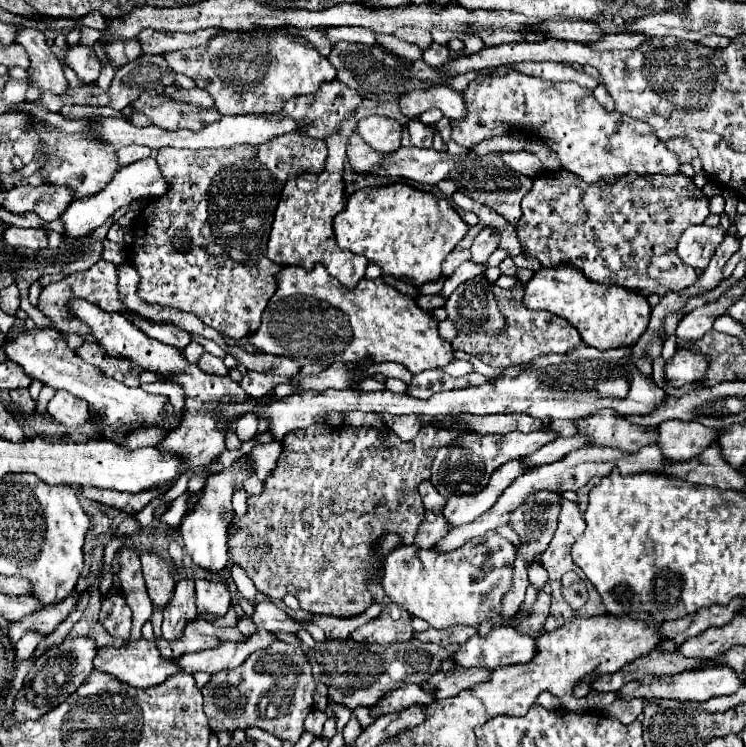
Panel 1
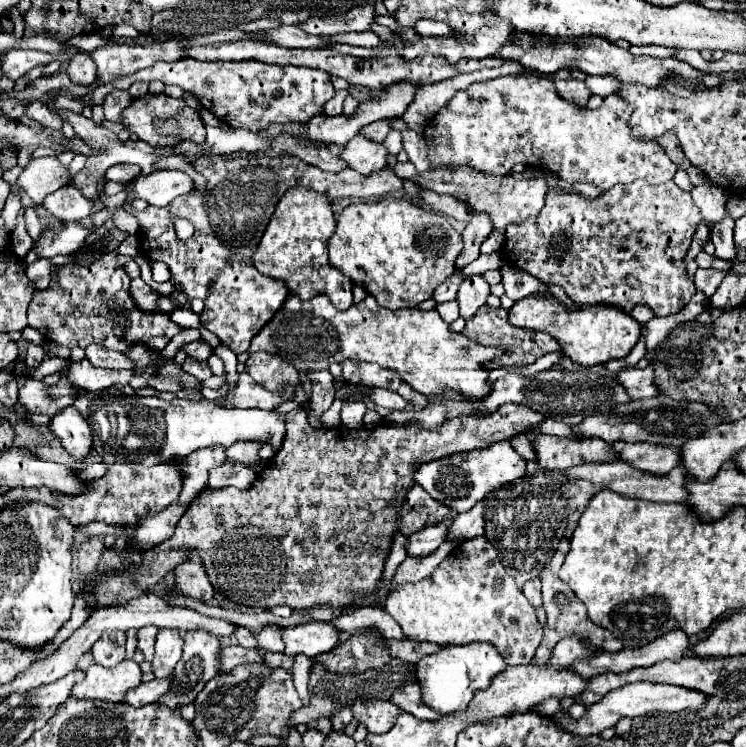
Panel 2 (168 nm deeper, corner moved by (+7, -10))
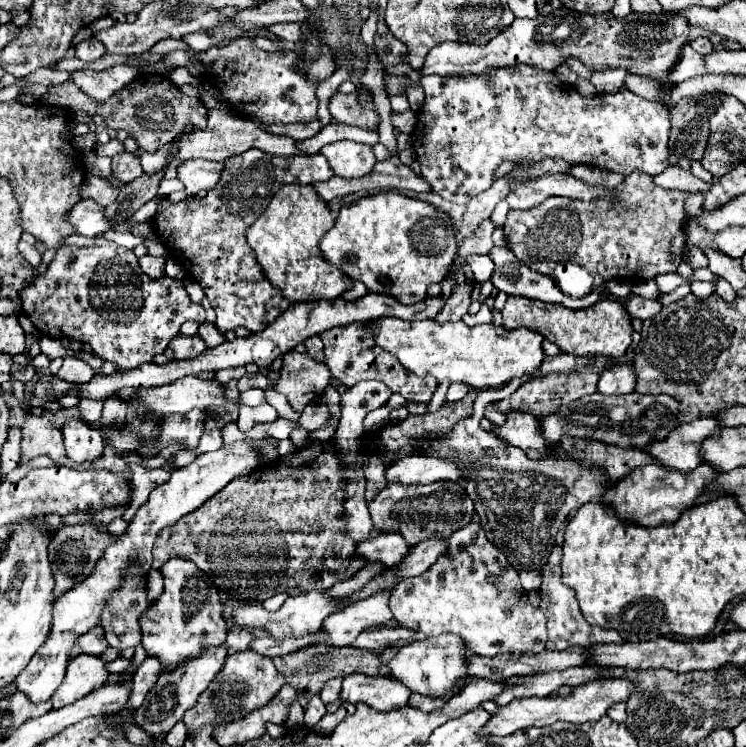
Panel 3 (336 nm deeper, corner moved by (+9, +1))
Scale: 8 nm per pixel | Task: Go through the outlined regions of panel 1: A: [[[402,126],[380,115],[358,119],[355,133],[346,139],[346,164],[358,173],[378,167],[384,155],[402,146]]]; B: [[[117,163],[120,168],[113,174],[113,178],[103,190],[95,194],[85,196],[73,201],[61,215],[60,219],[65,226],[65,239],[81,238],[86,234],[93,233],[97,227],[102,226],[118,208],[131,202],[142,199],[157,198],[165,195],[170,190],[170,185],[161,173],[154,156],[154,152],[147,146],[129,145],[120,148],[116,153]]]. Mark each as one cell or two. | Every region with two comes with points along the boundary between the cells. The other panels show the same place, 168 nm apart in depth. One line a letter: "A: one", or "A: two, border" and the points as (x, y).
A: two, border (356, 130), (356, 133), (366, 144), (383, 155)
B: two, border (153, 156), (147, 156), (120, 167)

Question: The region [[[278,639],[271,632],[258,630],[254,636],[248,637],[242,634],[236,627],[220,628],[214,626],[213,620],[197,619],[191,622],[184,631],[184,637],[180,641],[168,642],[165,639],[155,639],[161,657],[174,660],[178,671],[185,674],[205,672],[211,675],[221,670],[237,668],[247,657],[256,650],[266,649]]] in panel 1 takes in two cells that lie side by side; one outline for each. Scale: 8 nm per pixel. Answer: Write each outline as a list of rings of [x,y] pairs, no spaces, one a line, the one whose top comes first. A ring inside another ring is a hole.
[[[197,619],[191,622],[184,631],[184,637],[180,641],[168,642],[165,639],[155,639],[161,657],[174,660],[193,652],[216,649],[224,642],[238,642],[243,644],[248,641],[236,627],[220,628],[214,626],[213,620]]]
[[[258,630],[254,636],[248,637],[248,641],[243,644],[224,642],[216,649],[182,654],[175,659],[175,664],[180,673],[193,675],[201,671],[214,675],[221,670],[237,668],[242,662],[245,662],[251,653],[266,649],[277,640],[273,633]]]

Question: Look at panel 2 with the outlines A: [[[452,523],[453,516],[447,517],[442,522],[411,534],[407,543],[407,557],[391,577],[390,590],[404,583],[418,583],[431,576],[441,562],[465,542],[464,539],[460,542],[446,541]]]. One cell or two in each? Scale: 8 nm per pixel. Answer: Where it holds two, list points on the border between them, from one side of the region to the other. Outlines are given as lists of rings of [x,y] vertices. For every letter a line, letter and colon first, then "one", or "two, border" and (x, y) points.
A: two, border (445, 541), (427, 555), (407, 557)

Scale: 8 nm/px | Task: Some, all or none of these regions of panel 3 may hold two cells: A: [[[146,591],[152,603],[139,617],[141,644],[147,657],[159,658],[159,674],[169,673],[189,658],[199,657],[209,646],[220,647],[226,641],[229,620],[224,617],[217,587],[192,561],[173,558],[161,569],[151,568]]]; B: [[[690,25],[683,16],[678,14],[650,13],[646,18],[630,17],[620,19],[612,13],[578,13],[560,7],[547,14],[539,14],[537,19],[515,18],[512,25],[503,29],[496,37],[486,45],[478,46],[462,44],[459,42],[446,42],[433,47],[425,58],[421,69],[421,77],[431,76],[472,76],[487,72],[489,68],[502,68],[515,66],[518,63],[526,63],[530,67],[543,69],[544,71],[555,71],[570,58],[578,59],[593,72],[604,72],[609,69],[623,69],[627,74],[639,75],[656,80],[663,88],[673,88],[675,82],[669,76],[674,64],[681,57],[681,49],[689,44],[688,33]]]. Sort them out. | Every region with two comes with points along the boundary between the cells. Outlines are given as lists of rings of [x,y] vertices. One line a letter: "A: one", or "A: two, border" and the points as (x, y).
A: two, border (161, 569), (160, 575), (163, 579), (163, 590), (152, 603)
B: one

